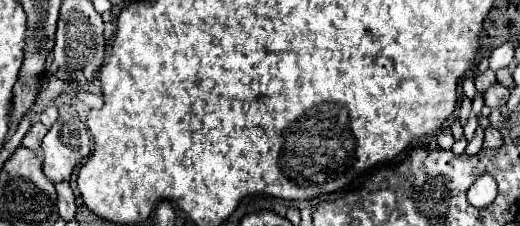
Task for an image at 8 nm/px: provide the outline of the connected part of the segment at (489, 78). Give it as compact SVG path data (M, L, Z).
M487 69L485 73L477 75L477 79L475 79L475 87L477 87L477 91L487 91L487 87L493 85L495 81L497 81L497 79L495 79L495 71L493 71L493 69Z

